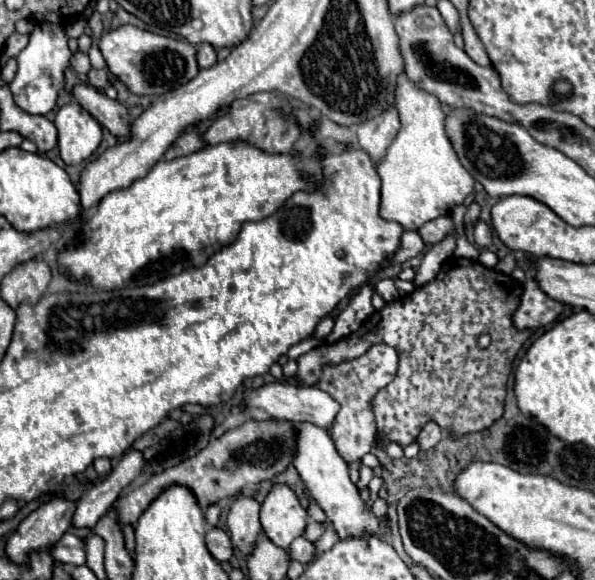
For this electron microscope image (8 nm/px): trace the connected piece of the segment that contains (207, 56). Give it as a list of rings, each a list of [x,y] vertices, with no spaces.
[[[199,45],[199,51],[197,51],[197,61],[199,61],[199,67],[211,67],[215,61],[217,61],[217,53],[211,45]]]

